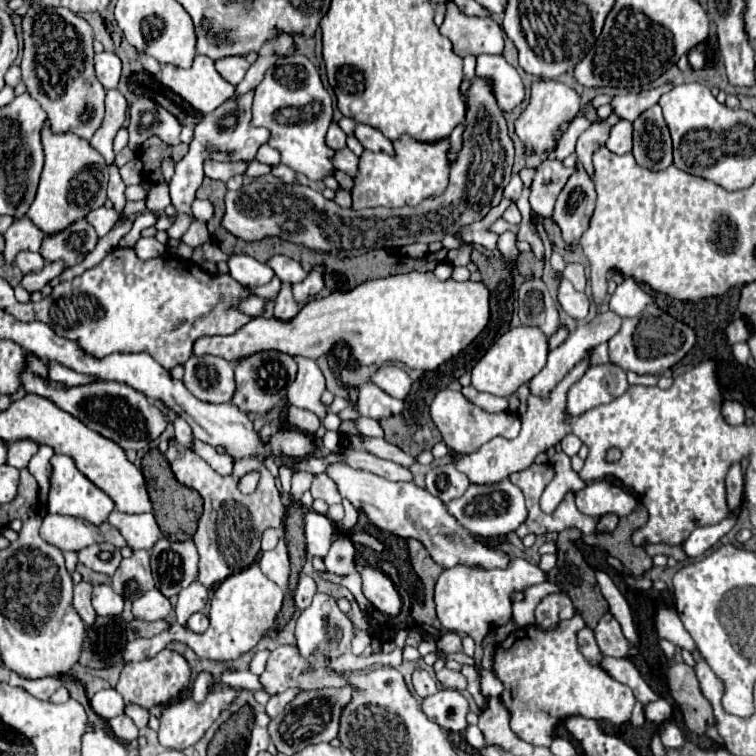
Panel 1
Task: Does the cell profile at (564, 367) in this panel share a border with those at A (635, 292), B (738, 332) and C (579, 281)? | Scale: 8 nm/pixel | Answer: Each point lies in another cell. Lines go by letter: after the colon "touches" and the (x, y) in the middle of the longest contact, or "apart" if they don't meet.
A: touches (614, 312)
B: apart
C: apart

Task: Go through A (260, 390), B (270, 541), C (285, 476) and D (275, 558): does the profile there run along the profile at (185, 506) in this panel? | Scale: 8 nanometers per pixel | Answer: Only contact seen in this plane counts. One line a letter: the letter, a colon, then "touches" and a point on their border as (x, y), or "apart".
A: apart
B: apart
C: apart
D: apart

